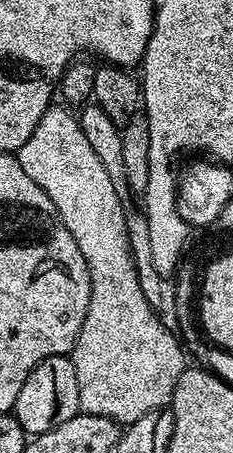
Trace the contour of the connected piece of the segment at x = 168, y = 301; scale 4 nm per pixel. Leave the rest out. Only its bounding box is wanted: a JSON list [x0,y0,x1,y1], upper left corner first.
[78,103,177,317]

